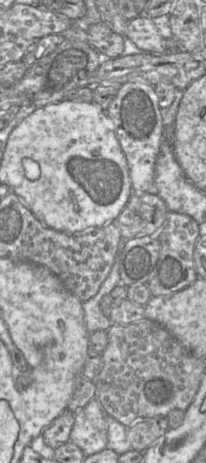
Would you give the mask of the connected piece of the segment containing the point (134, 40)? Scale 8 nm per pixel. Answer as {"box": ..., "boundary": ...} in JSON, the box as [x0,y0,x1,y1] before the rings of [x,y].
{"box":[125,16,167,54],"boundary":[[[138,16],[129,20],[125,38],[142,52],[155,54],[167,52],[167,40],[149,18]]]}

